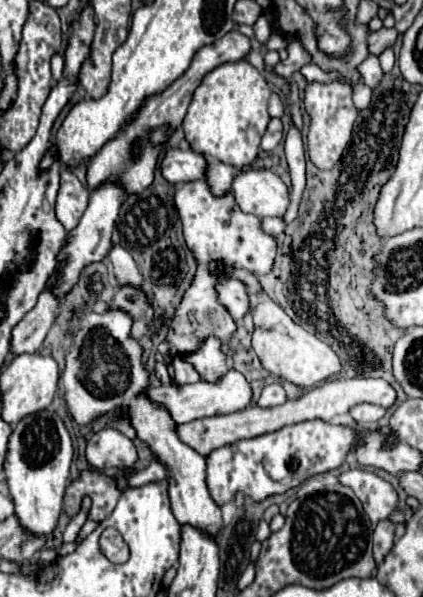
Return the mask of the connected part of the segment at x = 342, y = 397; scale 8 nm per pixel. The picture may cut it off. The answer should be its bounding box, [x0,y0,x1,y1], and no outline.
[178,378,396,454]

